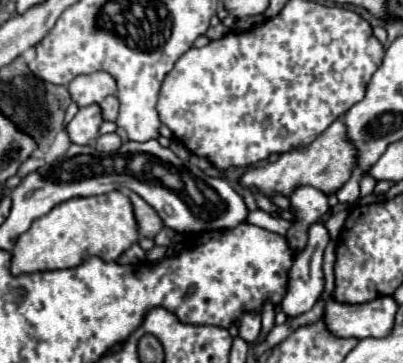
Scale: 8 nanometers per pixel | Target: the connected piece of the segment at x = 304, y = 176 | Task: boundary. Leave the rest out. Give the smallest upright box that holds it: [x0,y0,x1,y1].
[239,120,355,196]

